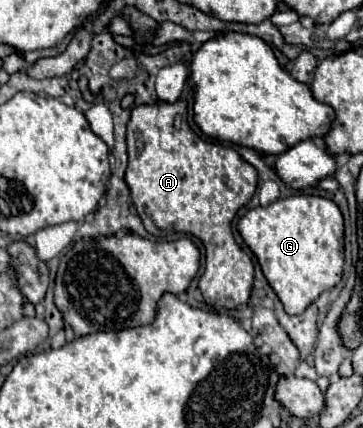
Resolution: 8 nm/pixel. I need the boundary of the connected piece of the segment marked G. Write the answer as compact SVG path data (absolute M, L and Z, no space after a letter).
M291 195L267 207L247 211L237 225L247 247L257 255L263 275L275 289L289 315L303 313L323 291L343 279L343 215L331 199L317 195Z

